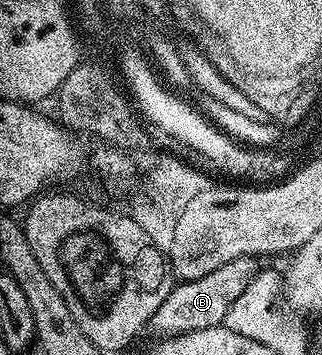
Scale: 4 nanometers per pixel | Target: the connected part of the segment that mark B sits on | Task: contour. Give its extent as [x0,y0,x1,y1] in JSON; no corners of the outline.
[151,256,258,336]

